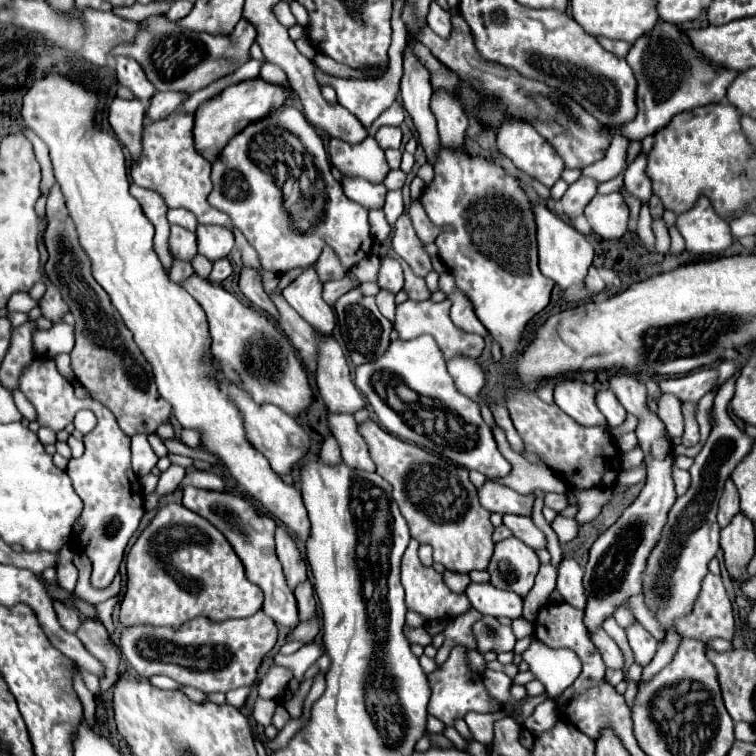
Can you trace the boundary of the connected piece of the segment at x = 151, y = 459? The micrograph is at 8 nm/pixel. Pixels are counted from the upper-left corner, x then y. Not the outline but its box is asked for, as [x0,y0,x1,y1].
[131,434,159,476]

